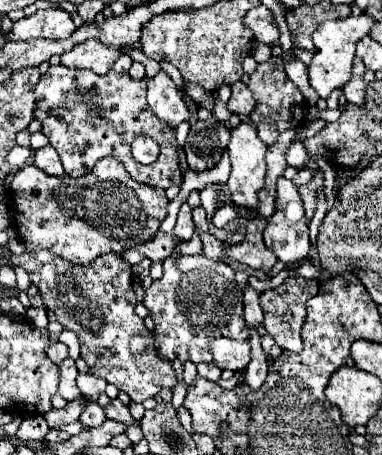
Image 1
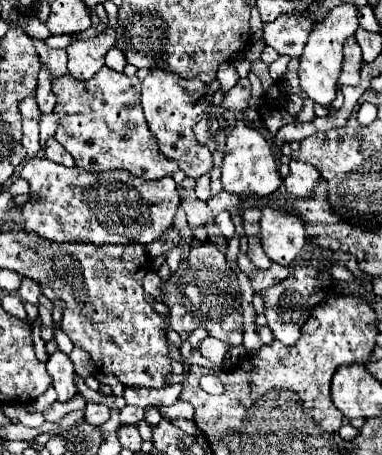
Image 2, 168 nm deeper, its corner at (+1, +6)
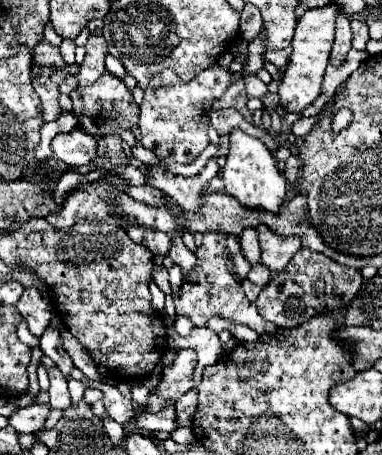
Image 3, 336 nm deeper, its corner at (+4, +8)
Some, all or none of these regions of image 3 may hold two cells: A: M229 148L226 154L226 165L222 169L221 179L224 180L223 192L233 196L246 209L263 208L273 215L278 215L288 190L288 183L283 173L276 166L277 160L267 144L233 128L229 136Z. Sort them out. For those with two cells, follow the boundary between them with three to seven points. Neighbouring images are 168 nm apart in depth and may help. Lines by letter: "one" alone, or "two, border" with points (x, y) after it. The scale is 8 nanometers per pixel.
A: one

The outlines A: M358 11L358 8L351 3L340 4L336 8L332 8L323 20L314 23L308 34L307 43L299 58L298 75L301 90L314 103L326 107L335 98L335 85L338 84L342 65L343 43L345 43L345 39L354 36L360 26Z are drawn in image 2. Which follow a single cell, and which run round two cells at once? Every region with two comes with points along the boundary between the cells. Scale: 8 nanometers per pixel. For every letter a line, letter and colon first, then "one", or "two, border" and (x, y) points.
A: one

